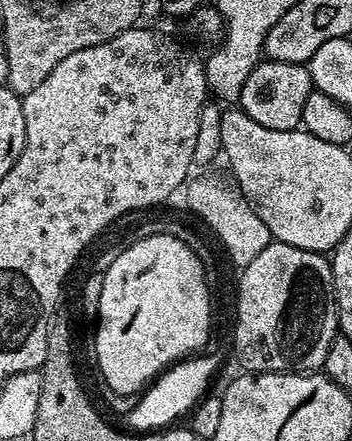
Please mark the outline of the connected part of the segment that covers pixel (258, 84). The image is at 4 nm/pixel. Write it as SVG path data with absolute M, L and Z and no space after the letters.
M269 58L263 59L248 74L248 82L242 87L240 108L255 122L271 130L292 131L302 123L304 102L308 102L311 92L315 91L306 64L280 62Z

